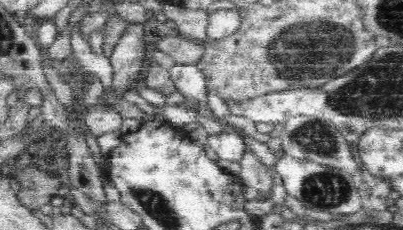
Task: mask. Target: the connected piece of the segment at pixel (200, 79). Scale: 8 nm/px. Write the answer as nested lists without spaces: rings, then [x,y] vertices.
[[[175,64],[170,69],[170,78],[175,84],[176,90],[185,98],[198,101],[196,116],[198,118],[211,118],[214,114],[208,105],[207,84],[204,73],[193,65]]]

